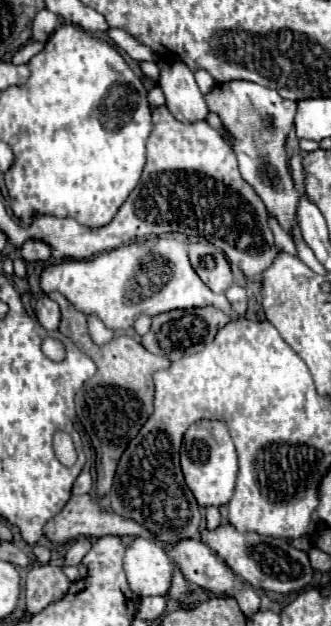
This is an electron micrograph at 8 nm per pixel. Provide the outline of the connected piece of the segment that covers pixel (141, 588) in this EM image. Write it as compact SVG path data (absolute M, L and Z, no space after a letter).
M135 537L123 559L127 583L139 597L165 595L171 583L171 561L161 545L151 539Z

